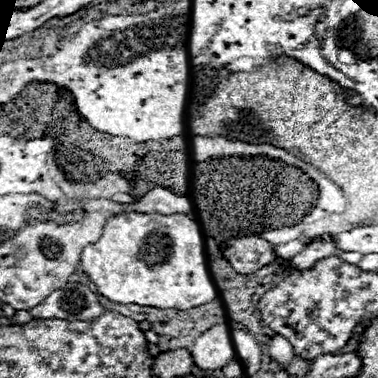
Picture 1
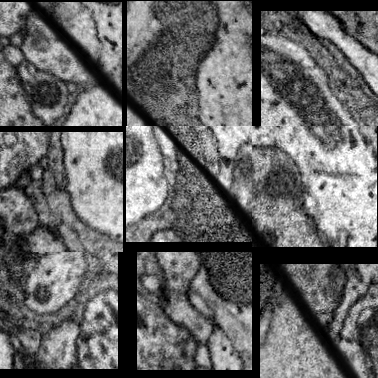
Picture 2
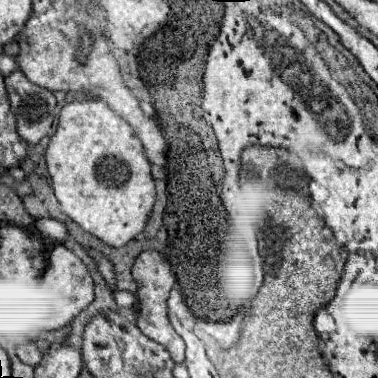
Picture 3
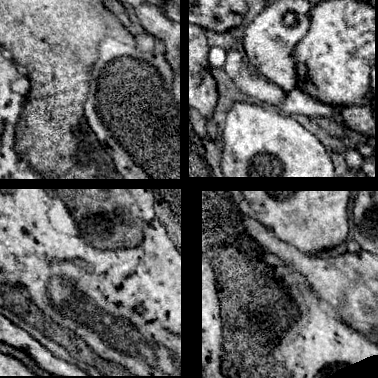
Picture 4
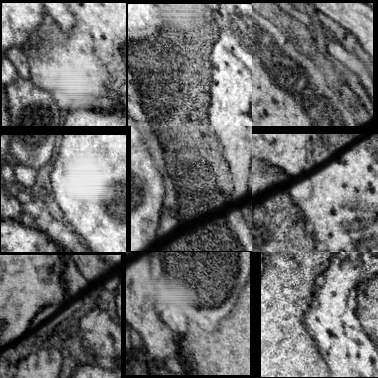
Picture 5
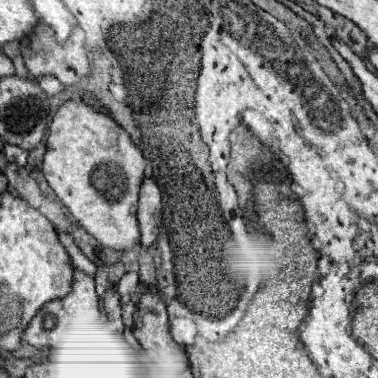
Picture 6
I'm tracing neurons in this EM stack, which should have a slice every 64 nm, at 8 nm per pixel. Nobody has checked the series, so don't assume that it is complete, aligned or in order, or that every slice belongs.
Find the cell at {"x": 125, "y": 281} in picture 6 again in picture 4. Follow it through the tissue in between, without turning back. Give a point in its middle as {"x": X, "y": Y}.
{"x": 216, "y": 58}

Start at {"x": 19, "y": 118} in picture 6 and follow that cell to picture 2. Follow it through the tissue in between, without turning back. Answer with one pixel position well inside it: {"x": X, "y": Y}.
{"x": 48, "y": 95}

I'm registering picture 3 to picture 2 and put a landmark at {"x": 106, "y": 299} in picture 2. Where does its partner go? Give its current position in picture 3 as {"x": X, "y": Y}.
{"x": 107, "y": 315}

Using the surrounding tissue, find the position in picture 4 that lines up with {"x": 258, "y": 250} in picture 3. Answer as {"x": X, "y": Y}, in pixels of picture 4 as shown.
{"x": 96, "y": 138}

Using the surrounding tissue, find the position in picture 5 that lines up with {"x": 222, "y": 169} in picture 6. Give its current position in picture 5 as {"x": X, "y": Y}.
{"x": 238, "y": 185}

